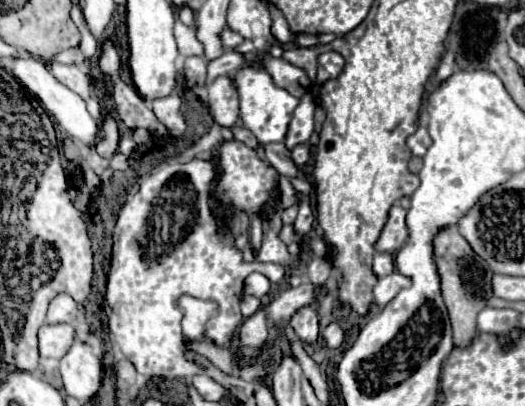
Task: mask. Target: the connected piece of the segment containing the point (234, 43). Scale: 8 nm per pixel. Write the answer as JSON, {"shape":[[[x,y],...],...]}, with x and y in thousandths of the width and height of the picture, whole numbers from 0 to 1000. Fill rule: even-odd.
{"shape":[[[429,71],[429,76],[421,81],[421,101],[425,101],[429,121],[448,121],[448,116],[455,116],[467,96],[463,96],[455,81],[444,81],[440,71]]]}

